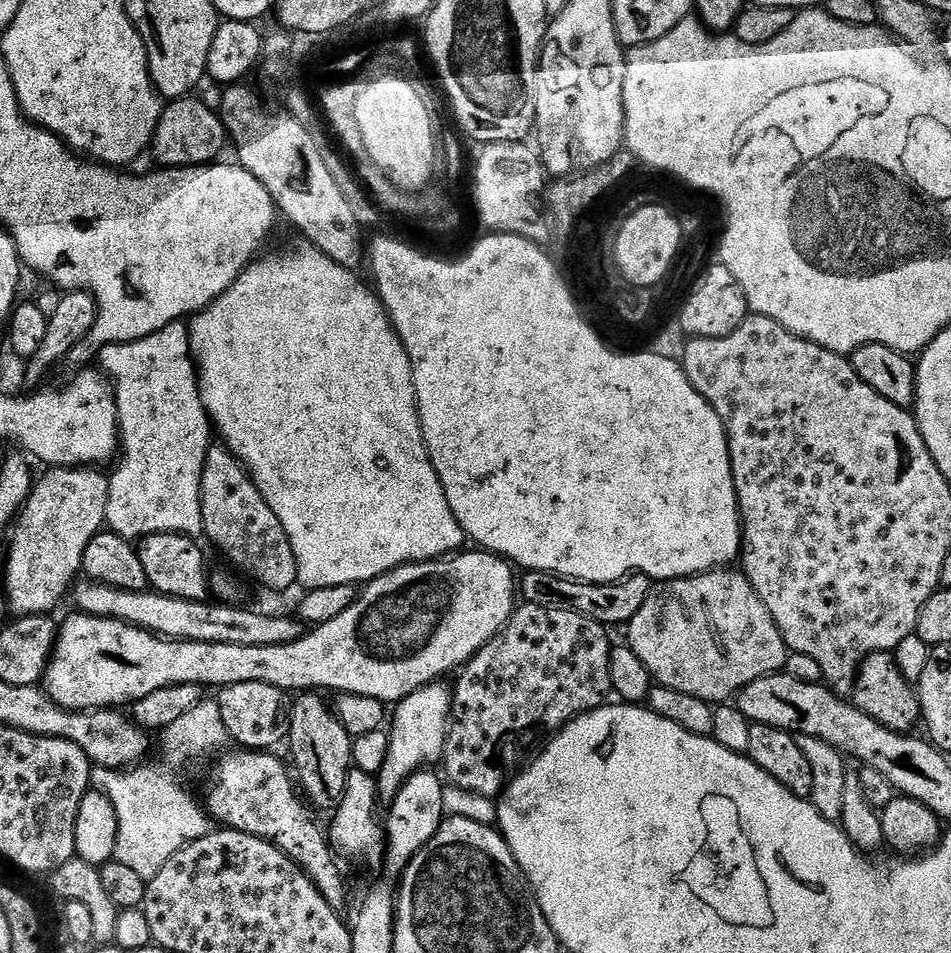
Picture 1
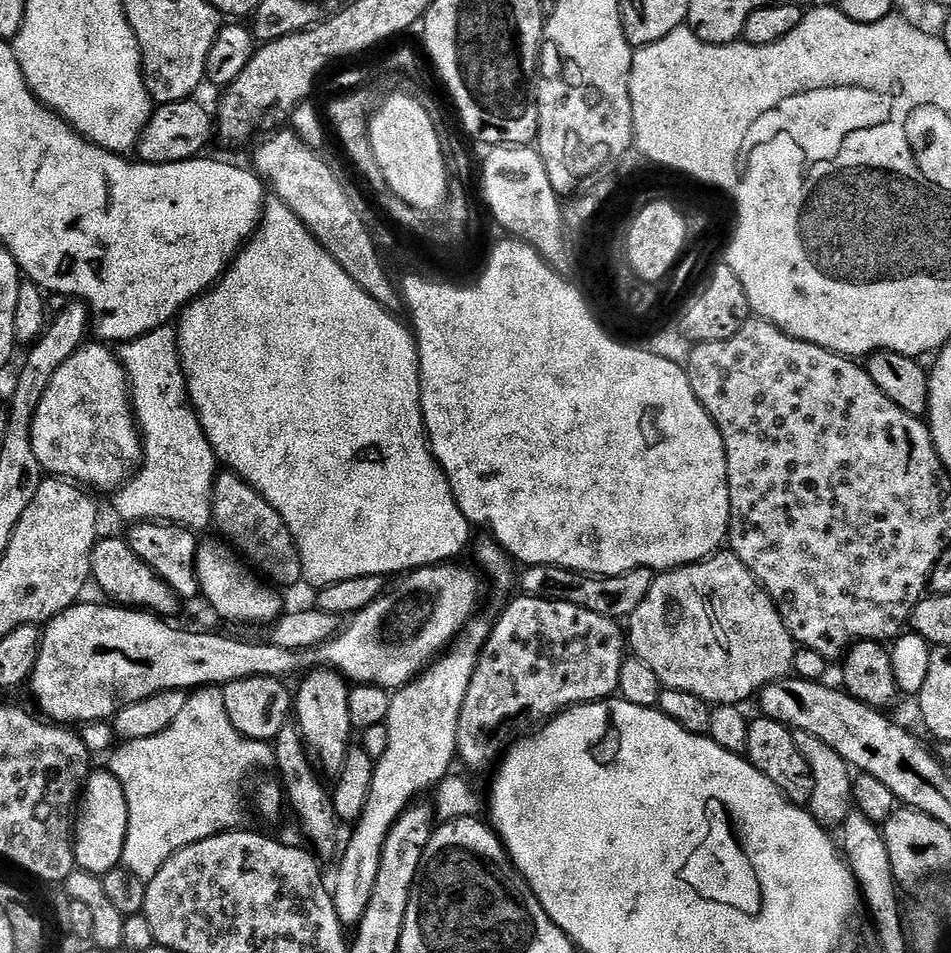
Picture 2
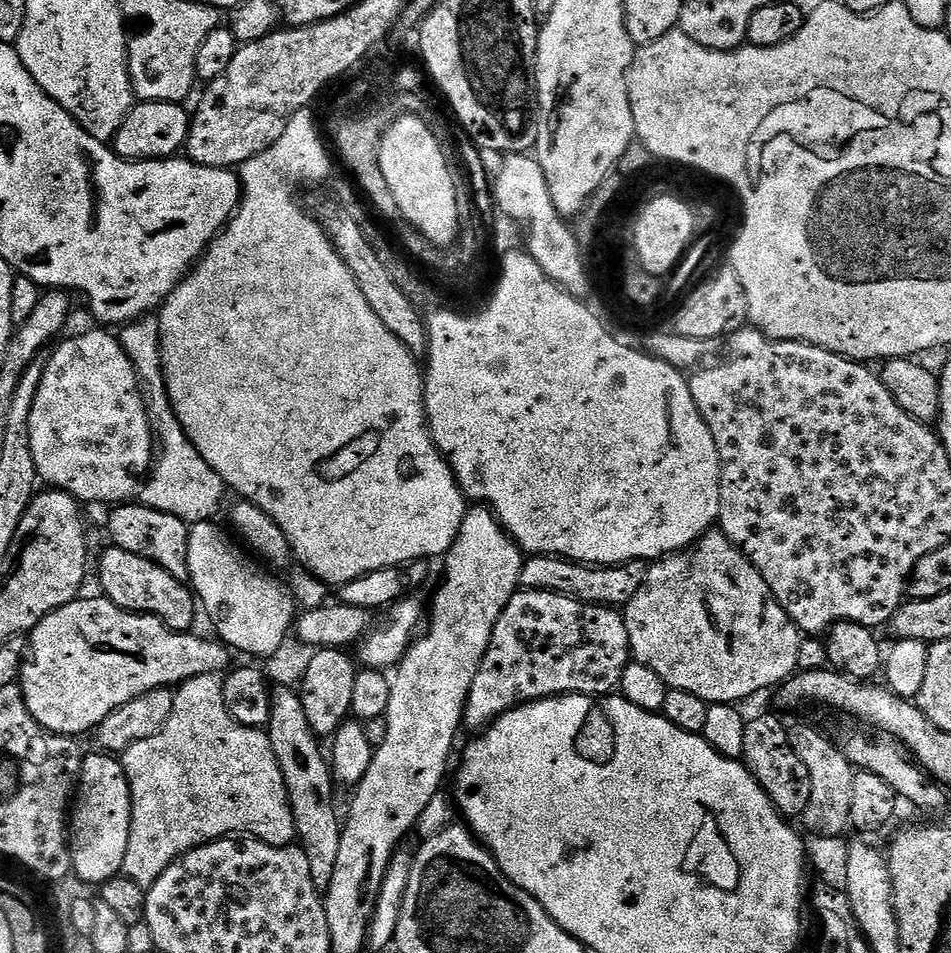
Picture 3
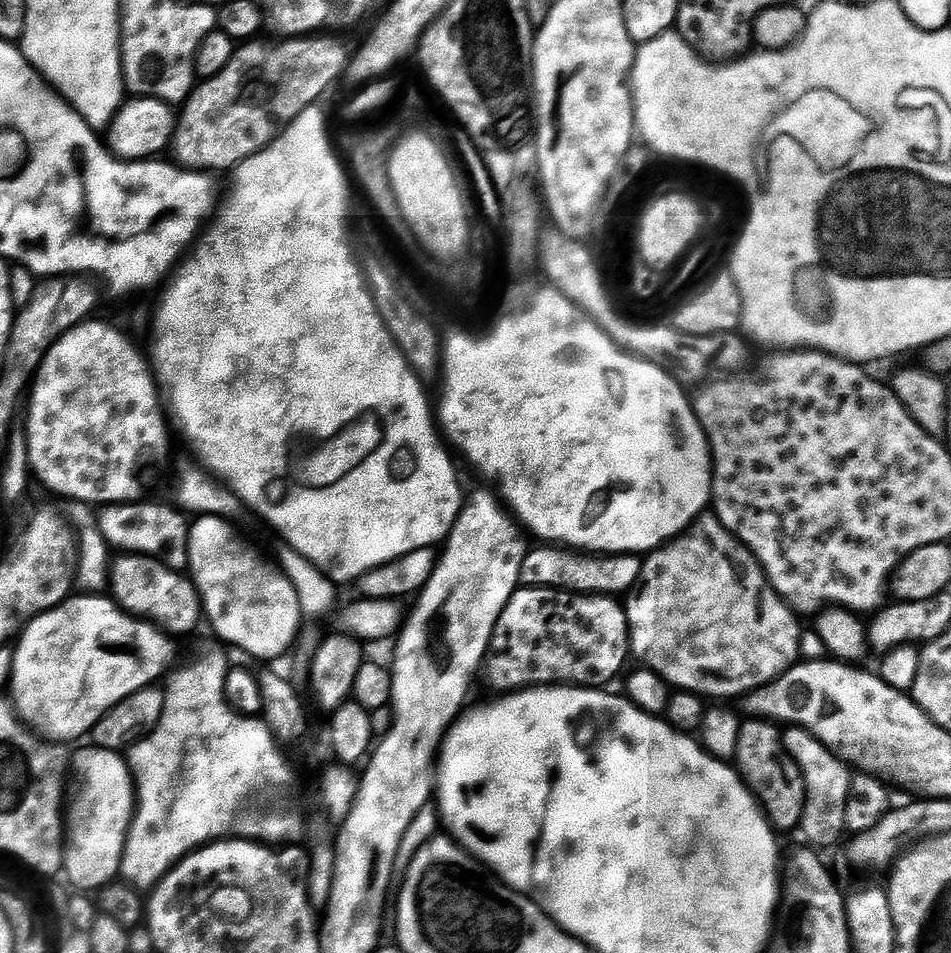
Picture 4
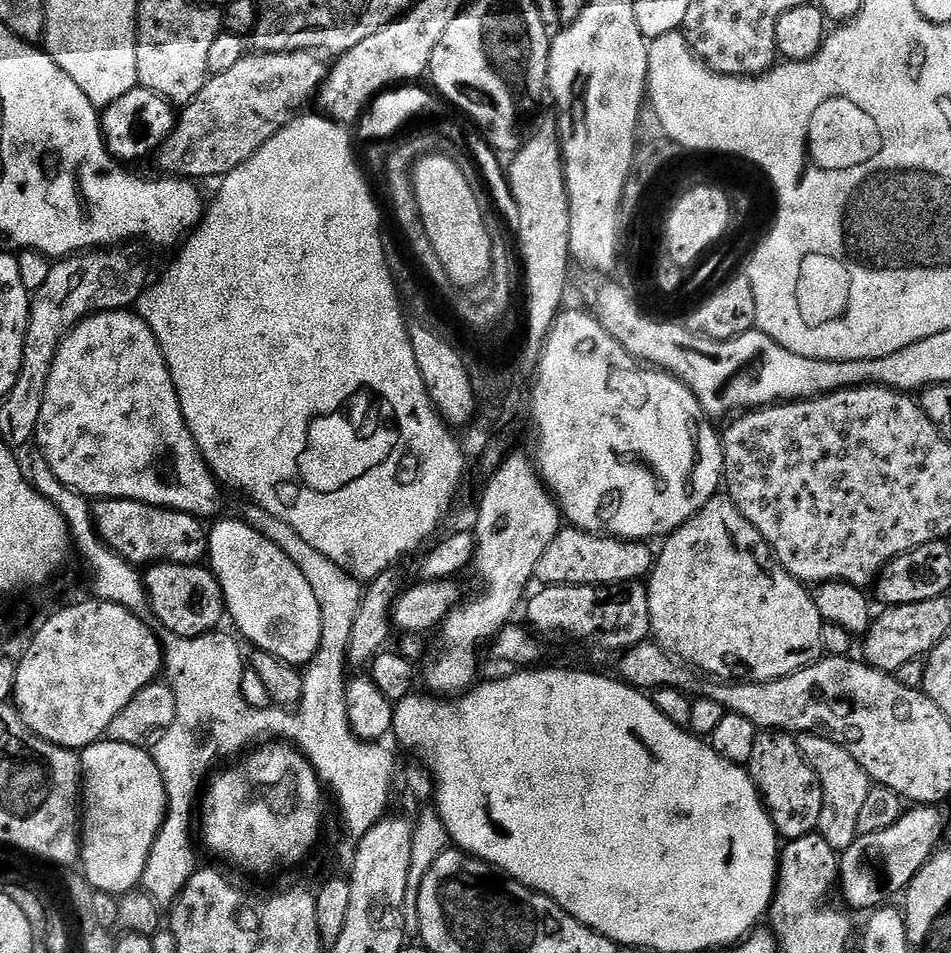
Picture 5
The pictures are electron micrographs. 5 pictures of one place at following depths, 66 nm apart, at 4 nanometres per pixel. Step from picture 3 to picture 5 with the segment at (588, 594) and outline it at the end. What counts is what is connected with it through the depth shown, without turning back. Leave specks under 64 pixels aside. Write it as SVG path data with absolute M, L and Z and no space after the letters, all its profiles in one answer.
M561 527L557 536L542 550L542 556L537 559L534 574L544 586L554 584L594 584L597 586L628 586L631 580L643 581L652 570L654 559L653 549L648 549L647 543L638 540L620 540L617 536L606 536L594 532L583 532L580 528Z

